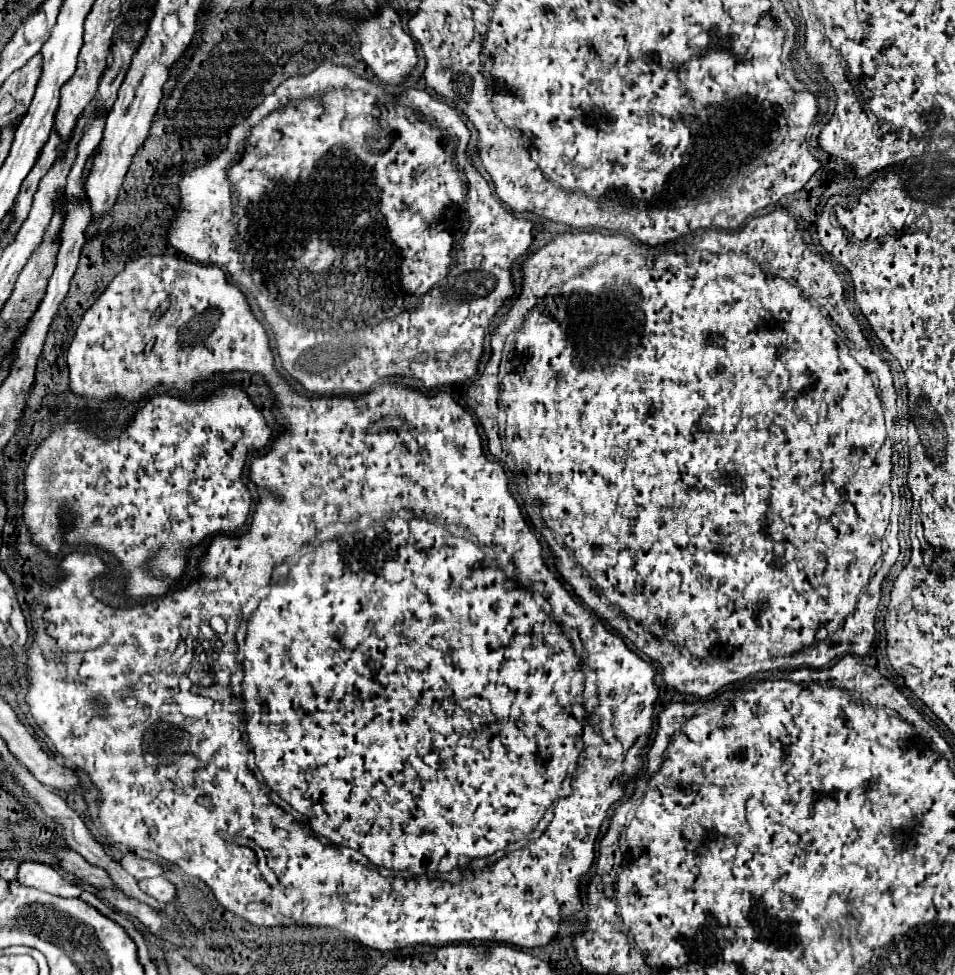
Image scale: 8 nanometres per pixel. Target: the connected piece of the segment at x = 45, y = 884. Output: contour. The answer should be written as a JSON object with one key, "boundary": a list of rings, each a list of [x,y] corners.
{"boundary":[[[26,861],[18,867],[18,879],[22,885],[34,887],[38,891],[54,893],[60,897],[78,897],[82,889],[70,881],[66,881],[54,867],[38,863],[38,861]]]}

